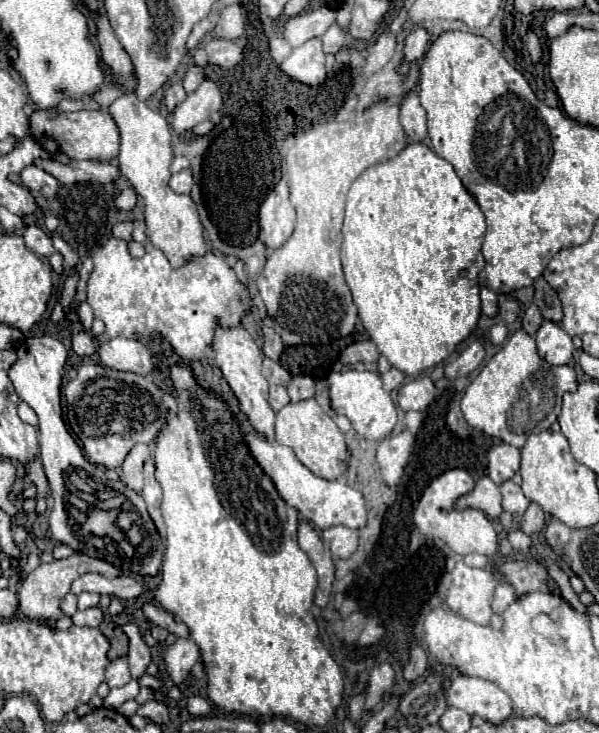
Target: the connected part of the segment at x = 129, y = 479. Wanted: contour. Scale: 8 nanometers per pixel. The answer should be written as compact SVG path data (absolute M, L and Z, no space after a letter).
M136 444L136 446L128 452L124 464L120 466L122 482L124 482L128 488L136 490L136 492L142 490L142 482L144 482L144 478L142 478L142 466L144 466L144 460L146 460L148 456L150 456L148 444Z

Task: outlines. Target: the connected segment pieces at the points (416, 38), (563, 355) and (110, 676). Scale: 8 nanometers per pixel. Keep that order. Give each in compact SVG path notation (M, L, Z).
M414 28L404 42L404 64L402 64L402 72L408 72L408 62L416 62L424 56L426 52L426 44L428 44L430 36L424 28Z
M546 320L540 326L540 330L536 334L536 346L538 346L538 354L548 364L562 366L562 364L570 364L572 362L572 354L574 354L572 338L556 322Z
M120 658L116 662L112 662L112 666L108 666L106 670L106 684L110 688L118 688L128 684L130 678L130 670L128 670L128 658Z

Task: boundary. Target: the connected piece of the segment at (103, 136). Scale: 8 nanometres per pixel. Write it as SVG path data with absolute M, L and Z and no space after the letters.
M36 110L30 116L30 128L36 142L40 142L52 154L66 154L74 160L112 160L119 154L120 132L108 112L72 112L72 114L58 114L52 110Z

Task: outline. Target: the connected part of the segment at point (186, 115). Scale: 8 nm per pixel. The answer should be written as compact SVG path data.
M204 74L204 82L194 94L186 92L186 100L174 110L170 118L170 126L182 134L192 130L196 124L210 120L211 116L222 108L222 94L220 88Z

